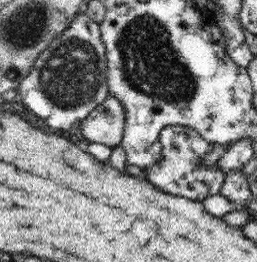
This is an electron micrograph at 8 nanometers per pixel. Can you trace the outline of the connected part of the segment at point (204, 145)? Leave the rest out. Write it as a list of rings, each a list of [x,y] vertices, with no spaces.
[[[183,126],[162,129],[159,139],[162,144],[162,159],[154,163],[154,166],[144,168],[144,179],[154,184],[159,191],[190,200],[202,201],[221,193],[226,173],[217,167],[217,161],[212,166],[201,165],[205,154],[212,150],[212,144],[207,143],[198,132]]]

